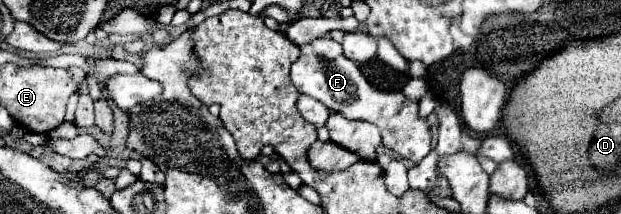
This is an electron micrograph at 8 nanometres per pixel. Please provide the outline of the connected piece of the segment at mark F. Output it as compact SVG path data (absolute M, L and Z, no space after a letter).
M316 38L308 44L300 46L300 58L292 64L292 84L302 92L308 94L316 100L320 100L322 104L326 104L332 112L342 114L348 120L364 120L370 124L376 124L382 132L382 144L386 148L390 148L392 152L396 152L400 158L406 158L414 164L420 164L420 160L424 156L428 156L430 152L430 124L426 122L426 118L420 118L418 114L418 101L407 98L401 91L388 92L388 90L378 90L374 88L360 72L358 64L350 62L344 54L342 54L342 46L338 42L334 42L332 38Z

